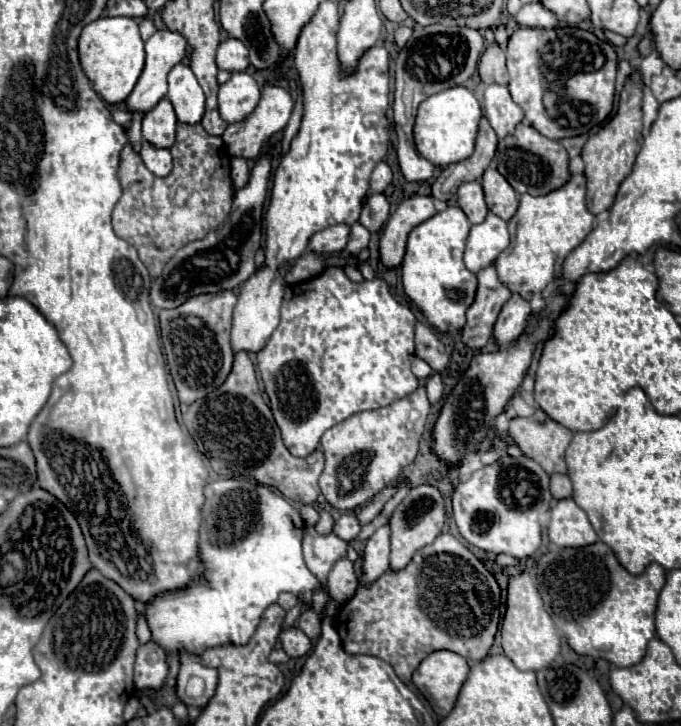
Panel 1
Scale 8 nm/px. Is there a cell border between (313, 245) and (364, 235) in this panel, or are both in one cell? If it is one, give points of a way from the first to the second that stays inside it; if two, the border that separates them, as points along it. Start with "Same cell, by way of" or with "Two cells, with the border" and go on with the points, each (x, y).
Two cells, with the border (345, 253), (345, 249), (349, 238), (350, 227)

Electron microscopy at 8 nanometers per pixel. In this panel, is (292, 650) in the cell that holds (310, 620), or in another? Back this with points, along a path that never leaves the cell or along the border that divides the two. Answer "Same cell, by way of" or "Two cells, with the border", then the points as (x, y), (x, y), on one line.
Two cells, with the border (296, 625), (314, 642)

